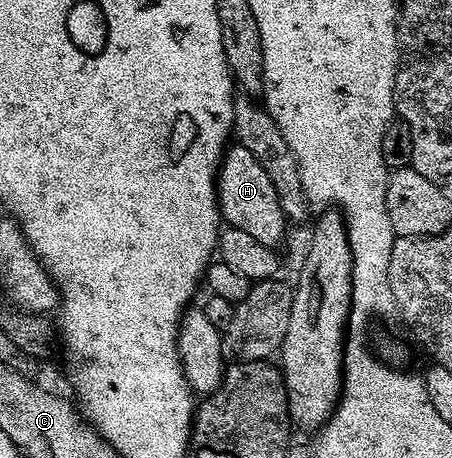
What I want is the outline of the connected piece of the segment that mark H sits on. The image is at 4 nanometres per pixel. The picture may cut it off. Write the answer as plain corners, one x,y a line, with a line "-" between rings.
233,143
226,148
215,178
217,182
217,207
226,226
247,231
259,243
270,247
285,237
287,222
283,215
283,207
279,207
279,195
275,195
275,183
267,176
267,171
247,151
247,147

